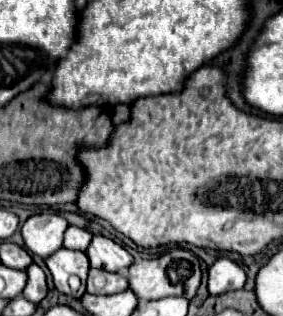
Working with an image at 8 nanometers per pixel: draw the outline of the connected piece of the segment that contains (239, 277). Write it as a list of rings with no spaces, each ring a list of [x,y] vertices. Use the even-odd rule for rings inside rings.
[[[219,258],[211,268],[209,268],[209,278],[207,278],[207,290],[211,296],[225,294],[229,290],[239,290],[245,286],[245,272],[229,258]]]

